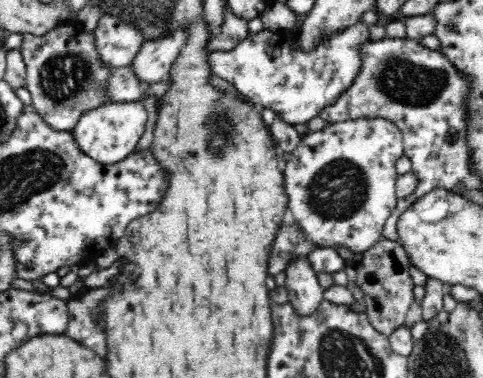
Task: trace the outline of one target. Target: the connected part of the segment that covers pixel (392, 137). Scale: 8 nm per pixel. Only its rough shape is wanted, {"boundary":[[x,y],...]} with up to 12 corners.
{"boundary":[[326,124],[285,163],[318,247],[368,250],[399,199],[402,133]]}

